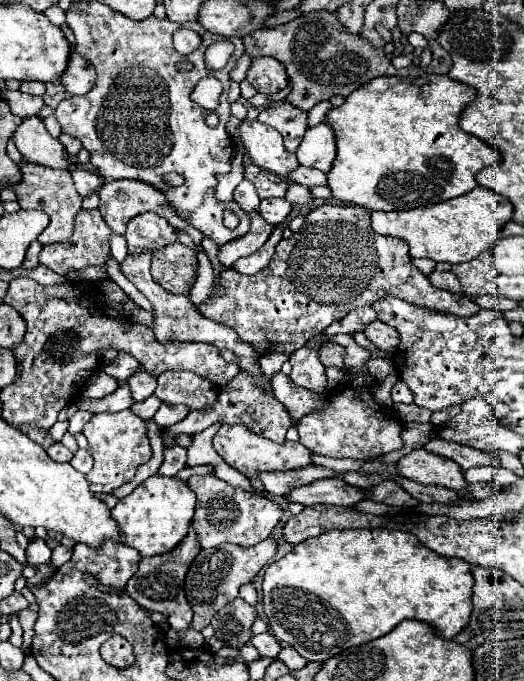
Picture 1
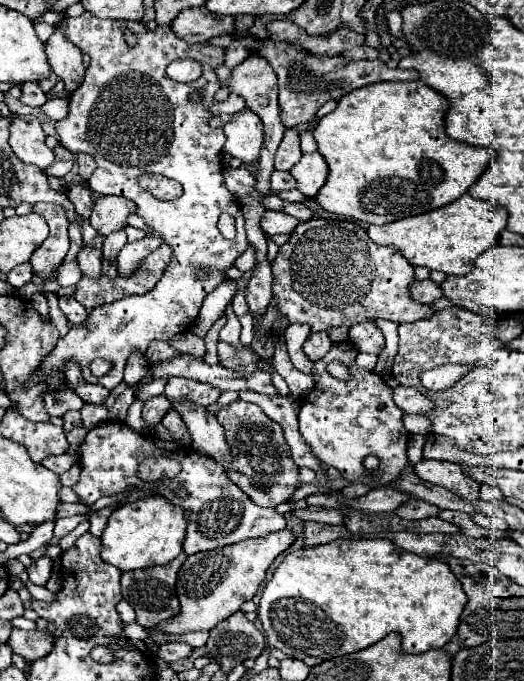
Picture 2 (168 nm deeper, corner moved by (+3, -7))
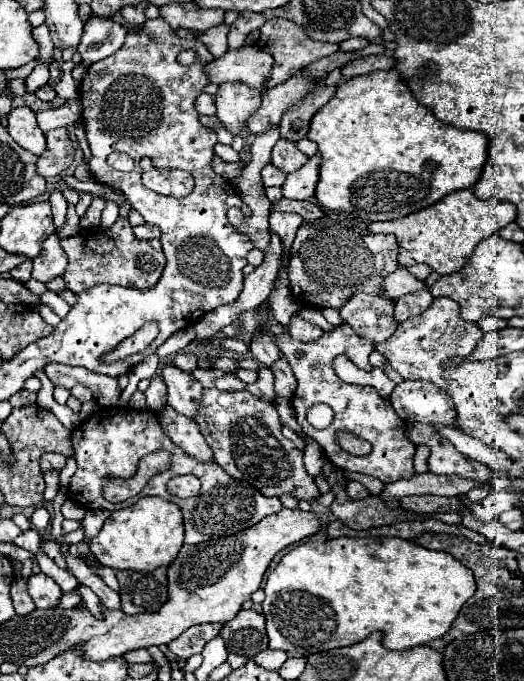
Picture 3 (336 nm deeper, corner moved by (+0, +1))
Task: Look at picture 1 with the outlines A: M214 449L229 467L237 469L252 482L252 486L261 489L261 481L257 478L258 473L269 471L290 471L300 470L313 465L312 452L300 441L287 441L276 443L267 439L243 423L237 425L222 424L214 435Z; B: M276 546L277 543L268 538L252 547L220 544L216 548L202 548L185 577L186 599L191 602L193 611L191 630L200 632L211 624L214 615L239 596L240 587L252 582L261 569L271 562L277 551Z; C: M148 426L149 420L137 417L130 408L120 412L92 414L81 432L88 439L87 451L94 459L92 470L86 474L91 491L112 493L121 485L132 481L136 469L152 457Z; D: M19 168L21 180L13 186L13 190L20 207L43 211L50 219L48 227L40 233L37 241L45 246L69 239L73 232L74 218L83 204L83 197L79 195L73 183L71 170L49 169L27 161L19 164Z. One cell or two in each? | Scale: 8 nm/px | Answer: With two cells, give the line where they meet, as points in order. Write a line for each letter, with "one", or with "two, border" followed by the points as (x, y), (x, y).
A: one
B: one
C: one
D: one

